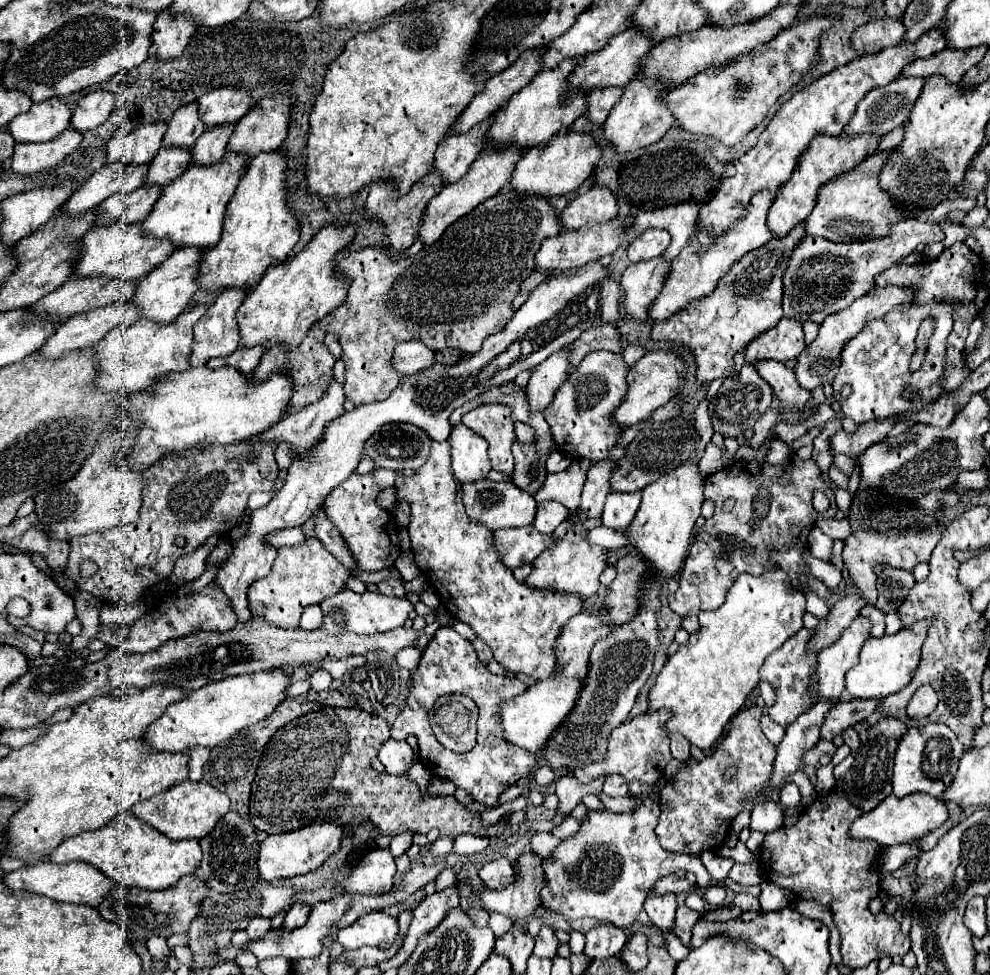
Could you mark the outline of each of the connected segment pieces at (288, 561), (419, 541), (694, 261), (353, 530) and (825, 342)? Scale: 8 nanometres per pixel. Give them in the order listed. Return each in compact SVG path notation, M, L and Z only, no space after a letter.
M308 538L300 546L284 546L278 550L278 558L274 560L270 574L248 588L248 606L254 616L264 618L272 626L298 628L302 610L346 590L348 578L350 570L324 550L324 544L318 538Z
M432 440L430 454L424 466L420 466L412 476L404 476L402 472L396 474L396 502L406 502L412 508L408 534L412 542L412 552L416 566L426 572L430 584L440 594L444 608L460 622L466 622L494 652L494 658L508 670L508 672L522 672L532 678L548 678L554 670L554 642L560 634L560 626L568 622L568 618L576 616L584 602L572 594L554 594L544 590L530 590L522 582L516 582L512 570L500 566L500 558L492 550L492 532L488 536L488 528L476 526L464 512L462 504L462 490L460 482L456 480L450 458L450 442Z
M766 190L756 194L752 198L752 206L748 208L748 216L744 220L740 220L732 230L728 230L728 234L722 234L708 250L700 250L700 246L696 246L696 242L688 242L688 246L682 248L678 258L672 262L668 280L664 282L664 288L660 292L660 298L656 300L656 306L652 306L654 320L670 318L674 312L682 310L690 300L712 294L718 280L728 272L728 266L732 266L732 262L738 262L746 252L760 248L772 240L772 234L766 226L766 214L768 214L768 206L772 204L774 196L776 196L776 192L768 194Z
M350 474L350 478L340 486L336 486L336 490L332 490L324 502L326 518L338 528L348 552L356 560L356 572L376 572L376 570L388 568L394 564L394 560L400 554L392 516L390 512L382 510L376 504L378 492L380 488L372 480L372 474L368 476Z
M888 286L886 290L872 290L870 294L866 294L860 300L856 300L852 306L848 306L848 310L830 314L820 324L816 340L812 344L808 344L800 352L800 356L796 358L794 372L796 372L798 384L802 388L806 388L806 390L814 390L818 386L832 384L834 376L840 370L840 354L842 354L844 346L848 344L848 340L854 338L862 330L862 326L866 326L866 322L870 322L874 318L880 318L880 316L888 314L894 306L900 306L900 304L906 304L906 302L912 302L912 290L896 290L896 286Z

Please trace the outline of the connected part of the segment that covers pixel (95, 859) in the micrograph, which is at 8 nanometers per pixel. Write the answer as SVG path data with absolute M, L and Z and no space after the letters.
M132 812L118 814L114 822L102 826L100 830L66 838L50 854L50 860L56 864L82 860L122 886L140 886L146 890L162 890L172 886L182 876L192 874L200 866L200 858L202 850L198 840L170 840L156 828L134 818Z

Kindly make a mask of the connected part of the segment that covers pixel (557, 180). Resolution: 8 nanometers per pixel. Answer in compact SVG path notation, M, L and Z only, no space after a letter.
M560 132L548 146L540 146L540 150L526 150L520 156L512 172L510 188L520 194L542 196L546 200L564 196L568 192L574 192L592 174L596 158L600 158L600 150L596 148L596 142L590 134Z

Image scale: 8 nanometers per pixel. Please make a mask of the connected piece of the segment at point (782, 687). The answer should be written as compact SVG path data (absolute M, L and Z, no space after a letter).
M802 628L798 634L786 640L778 652L766 658L759 671L760 679L770 682L776 688L776 704L770 708L768 714L782 728L792 724L804 712L804 686L808 686L808 678L812 678L812 670L816 670L816 658L804 658L808 634L812 634L812 630Z

